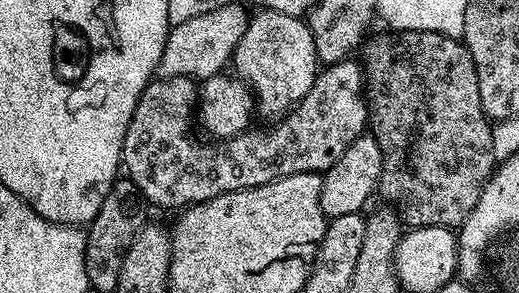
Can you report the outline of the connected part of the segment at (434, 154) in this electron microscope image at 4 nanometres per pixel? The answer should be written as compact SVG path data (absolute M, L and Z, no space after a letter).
M382 31L366 38L362 46L361 64L365 74L365 93L369 98L369 133L377 139L377 143L383 152L383 170L379 176L378 196L384 197L384 202L392 206L401 208L401 217L408 226L418 227L421 225L436 225L445 227L452 231L458 230L463 226L469 215L475 212L477 203L483 198L483 189L487 182L491 180L491 174L497 168L497 162L493 155L493 135L491 130L493 122L490 117L485 115L481 107L481 87L477 83L477 71L473 63L473 55L467 50L458 37L446 37L433 31Z

